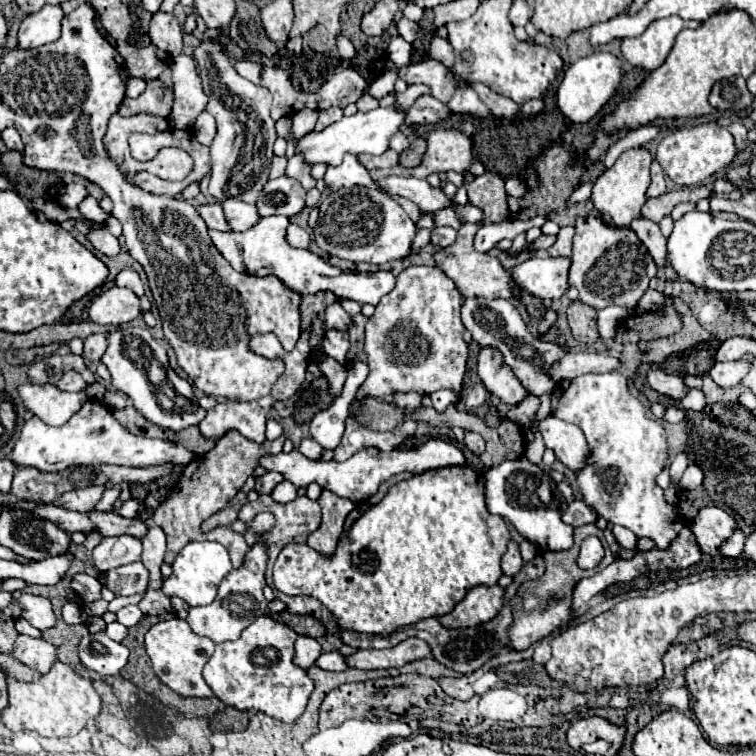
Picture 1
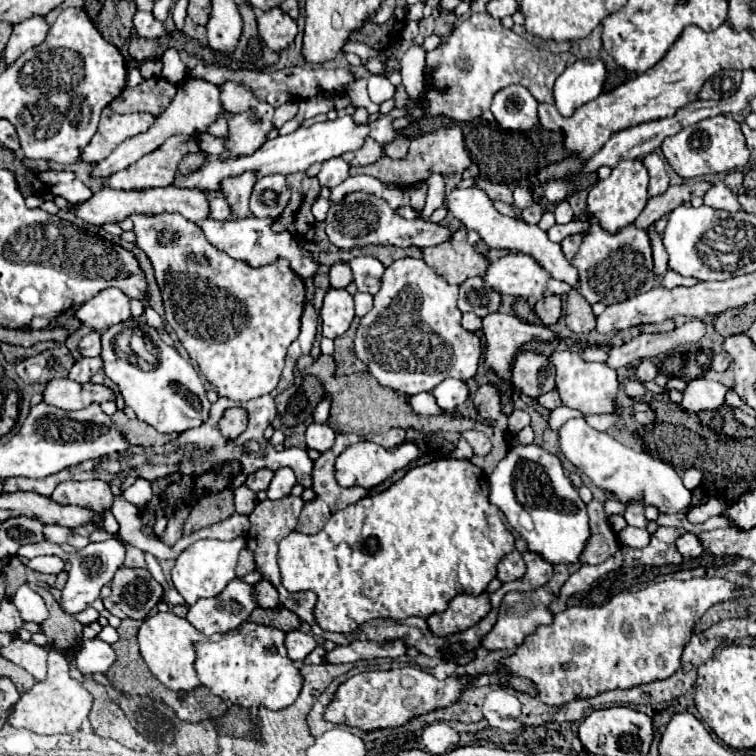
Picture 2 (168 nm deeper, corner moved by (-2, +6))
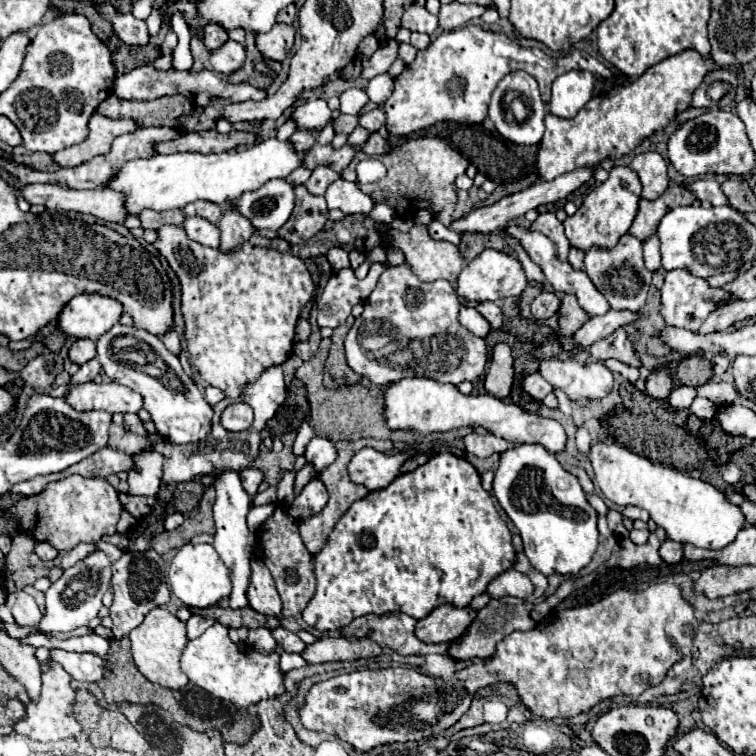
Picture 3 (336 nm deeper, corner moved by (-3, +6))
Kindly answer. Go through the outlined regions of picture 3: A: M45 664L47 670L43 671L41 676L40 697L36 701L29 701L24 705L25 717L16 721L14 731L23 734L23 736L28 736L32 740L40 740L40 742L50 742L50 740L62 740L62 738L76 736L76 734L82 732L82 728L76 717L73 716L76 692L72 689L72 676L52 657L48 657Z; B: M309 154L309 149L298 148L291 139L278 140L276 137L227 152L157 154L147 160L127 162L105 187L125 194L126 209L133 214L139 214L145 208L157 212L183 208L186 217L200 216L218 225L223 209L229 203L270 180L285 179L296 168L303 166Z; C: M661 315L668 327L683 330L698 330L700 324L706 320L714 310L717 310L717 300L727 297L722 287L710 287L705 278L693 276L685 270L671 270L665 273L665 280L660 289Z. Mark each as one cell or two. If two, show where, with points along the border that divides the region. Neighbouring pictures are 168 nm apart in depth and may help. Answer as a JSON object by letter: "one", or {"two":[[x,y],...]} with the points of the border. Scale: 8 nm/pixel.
{"A":"one","B":{"two":[[223,208],[212,201],[198,199],[191,201],[183,209]]},"C":"one"}

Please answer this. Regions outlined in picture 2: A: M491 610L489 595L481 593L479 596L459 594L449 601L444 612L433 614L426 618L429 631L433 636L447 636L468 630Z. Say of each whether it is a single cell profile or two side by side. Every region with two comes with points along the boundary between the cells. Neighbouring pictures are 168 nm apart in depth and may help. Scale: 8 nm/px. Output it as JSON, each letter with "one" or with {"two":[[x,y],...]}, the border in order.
{"A":"one"}

